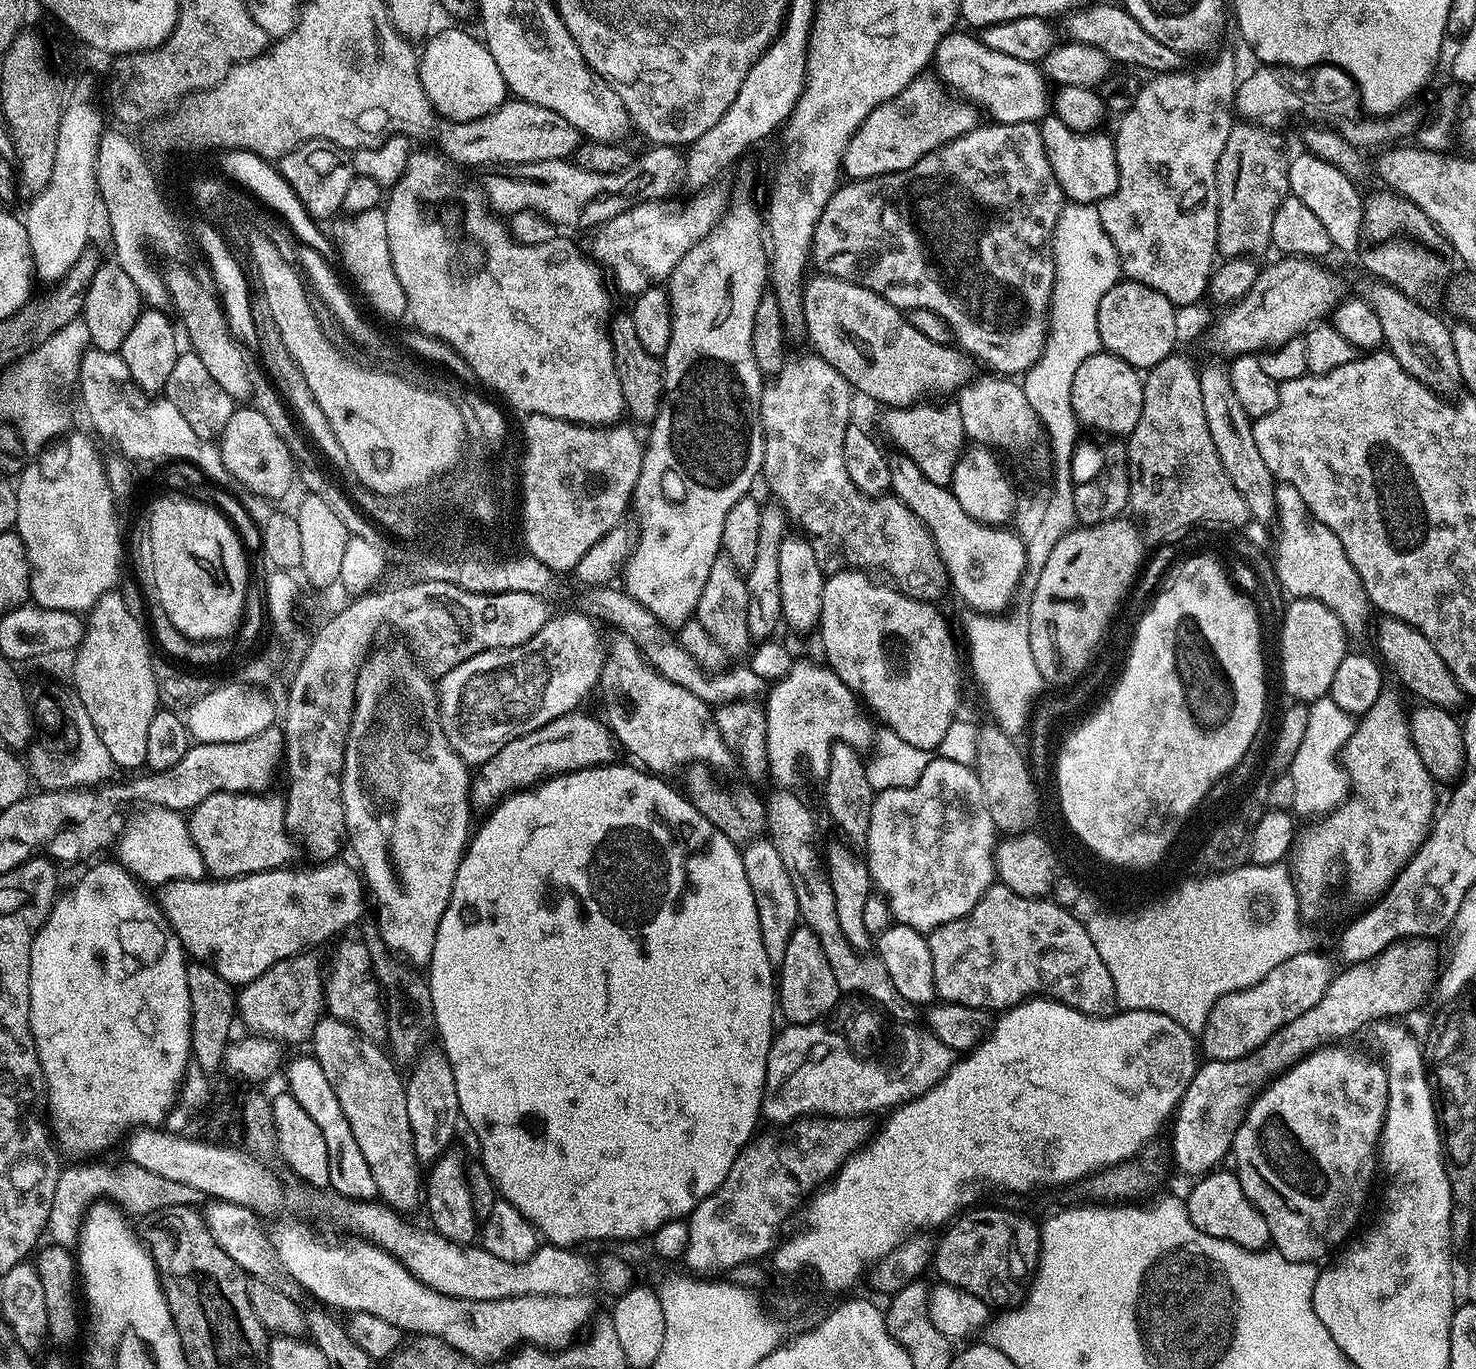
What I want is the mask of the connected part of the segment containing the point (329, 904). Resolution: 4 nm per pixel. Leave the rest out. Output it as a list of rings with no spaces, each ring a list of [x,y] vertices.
[[[335,858],[327,862],[320,862],[317,863],[314,867],[317,868],[296,868],[297,866],[285,866],[283,868],[275,868],[274,870],[270,870],[269,872],[255,872],[254,874],[250,874],[249,876],[235,876],[233,880],[221,880],[219,878],[205,878],[203,880],[169,880],[167,884],[163,885],[162,892],[164,892],[164,900],[162,899],[162,907],[164,910],[164,916],[168,920],[168,927],[172,929],[173,932],[175,932],[177,938],[180,939],[181,944],[184,946],[185,953],[189,957],[195,958],[197,961],[200,961],[203,964],[208,964],[210,967],[214,969],[219,975],[222,976],[222,978],[226,978],[226,982],[233,986],[243,986],[250,981],[258,978],[259,976],[267,976],[268,971],[271,970],[275,964],[282,964],[288,961],[291,961],[293,958],[307,953],[309,950],[312,950],[312,947],[315,946],[315,944],[324,944],[327,942],[328,939],[331,938],[331,936],[339,937],[341,934],[339,932],[344,932],[347,930],[348,927],[351,926],[351,924],[356,924],[360,920],[360,915],[364,912],[364,884],[362,881],[360,881],[360,876],[358,873],[355,872],[354,869],[351,868],[348,864],[343,864],[340,858]]]

